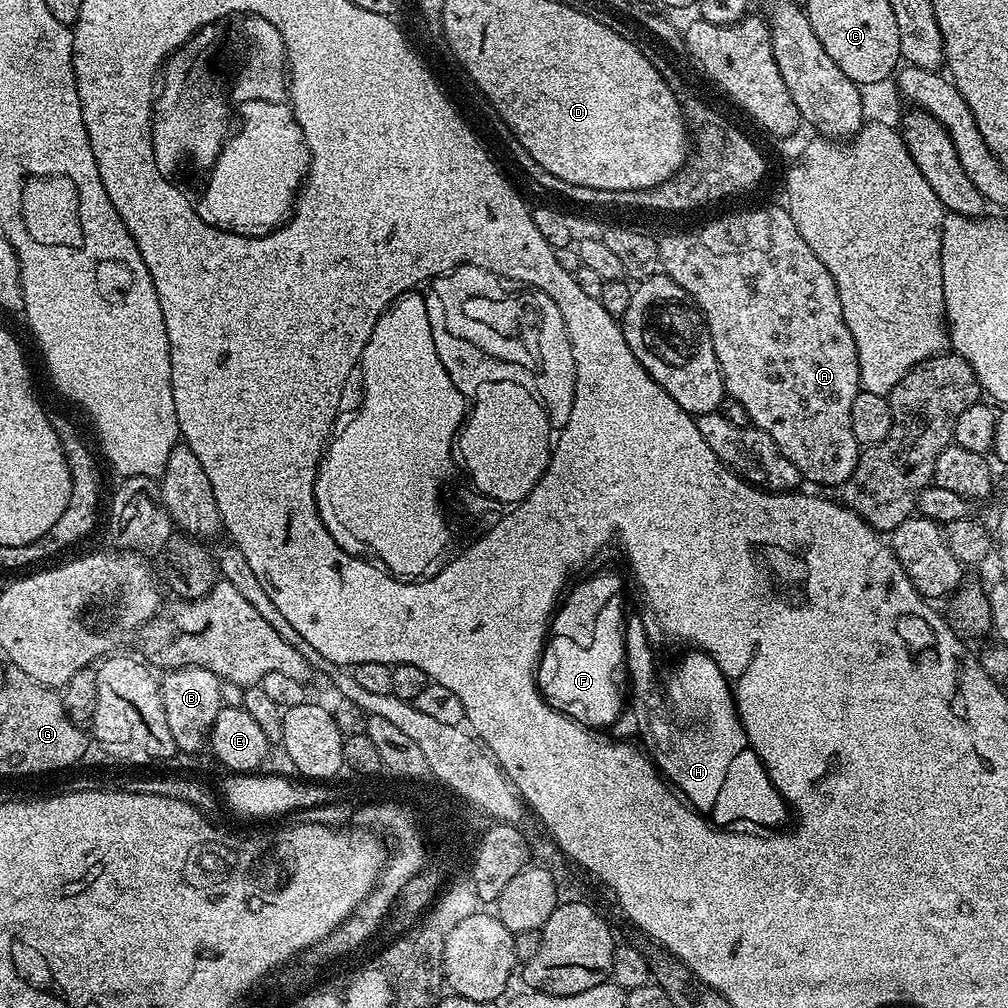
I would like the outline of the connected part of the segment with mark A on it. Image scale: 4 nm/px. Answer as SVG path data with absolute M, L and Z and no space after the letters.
M787 207L752 208L749 212L732 212L724 220L724 228L716 224L713 228L704 228L701 232L676 232L665 240L659 241L660 267L663 275L669 276L686 294L692 298L692 303L704 313L704 321L708 327L710 338L714 342L714 354L718 358L720 373L724 379L724 391L729 397L742 402L751 427L761 428L770 438L774 438L774 446L782 450L794 466L798 466L801 477L812 484L825 484L832 488L842 486L854 474L854 466L858 462L862 445L854 438L852 425L852 407L854 398L861 392L860 371L858 370L858 350L854 346L854 336L846 326L846 318L842 318L842 302L838 298L838 286L822 266L818 254L806 246L806 238L798 234L798 226L794 226L794 218L790 218Z

